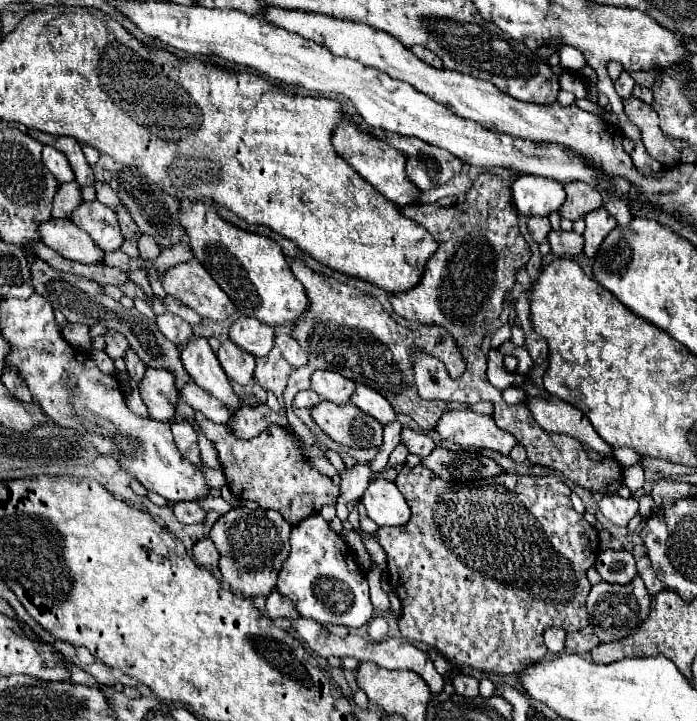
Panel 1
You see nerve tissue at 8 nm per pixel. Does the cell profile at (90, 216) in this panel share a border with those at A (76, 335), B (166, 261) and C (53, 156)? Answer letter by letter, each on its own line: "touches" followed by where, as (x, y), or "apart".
A: apart
B: apart
C: apart

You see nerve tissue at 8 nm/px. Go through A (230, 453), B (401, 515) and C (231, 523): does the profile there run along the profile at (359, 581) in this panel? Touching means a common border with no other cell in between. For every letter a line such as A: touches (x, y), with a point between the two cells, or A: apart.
A: touches (305, 518)
B: apart
C: touches (285, 558)

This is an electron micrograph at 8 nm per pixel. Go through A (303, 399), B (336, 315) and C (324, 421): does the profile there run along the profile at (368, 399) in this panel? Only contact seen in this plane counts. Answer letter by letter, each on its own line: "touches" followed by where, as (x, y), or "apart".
A: apart
B: touches (380, 394)
C: touches (366, 412)

